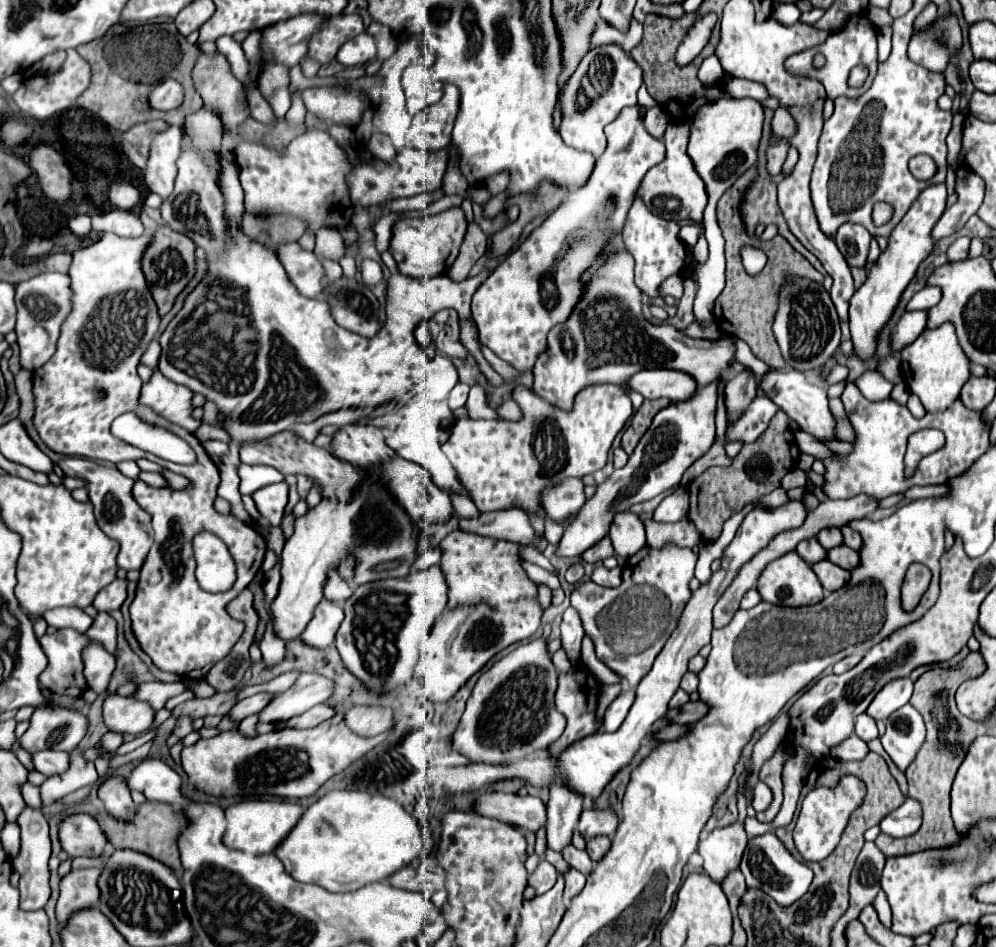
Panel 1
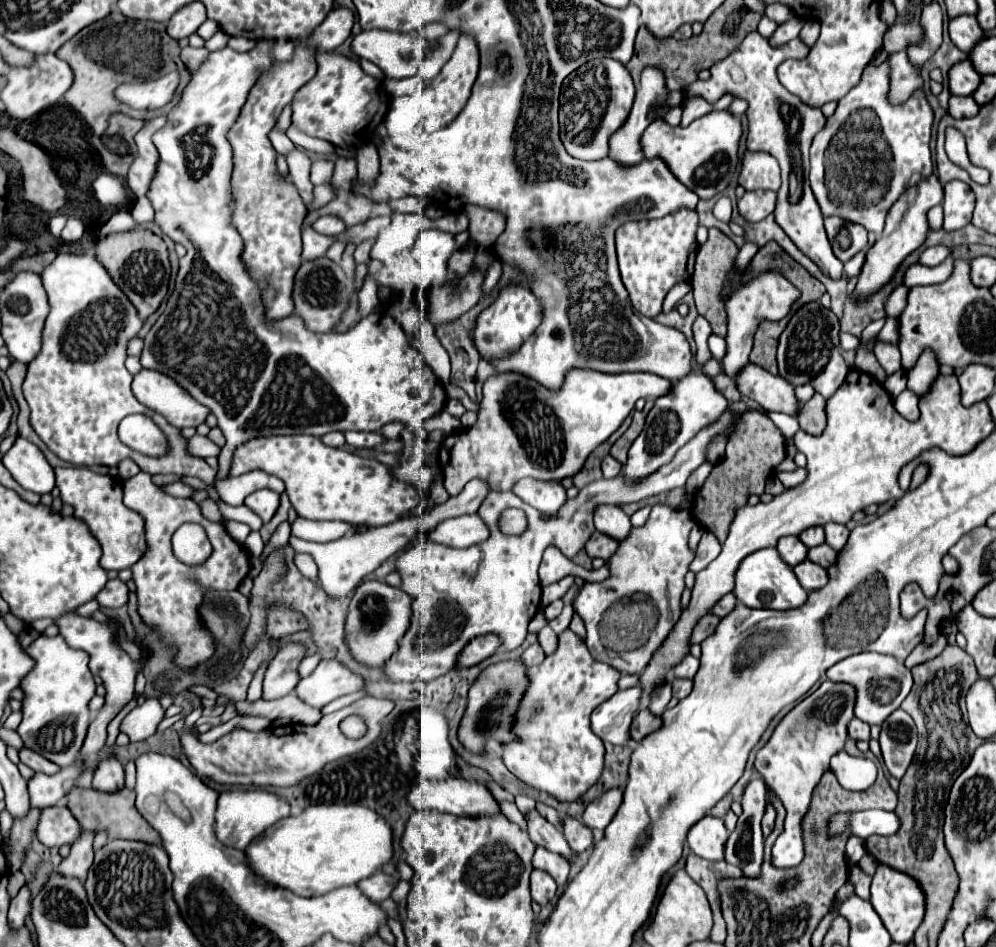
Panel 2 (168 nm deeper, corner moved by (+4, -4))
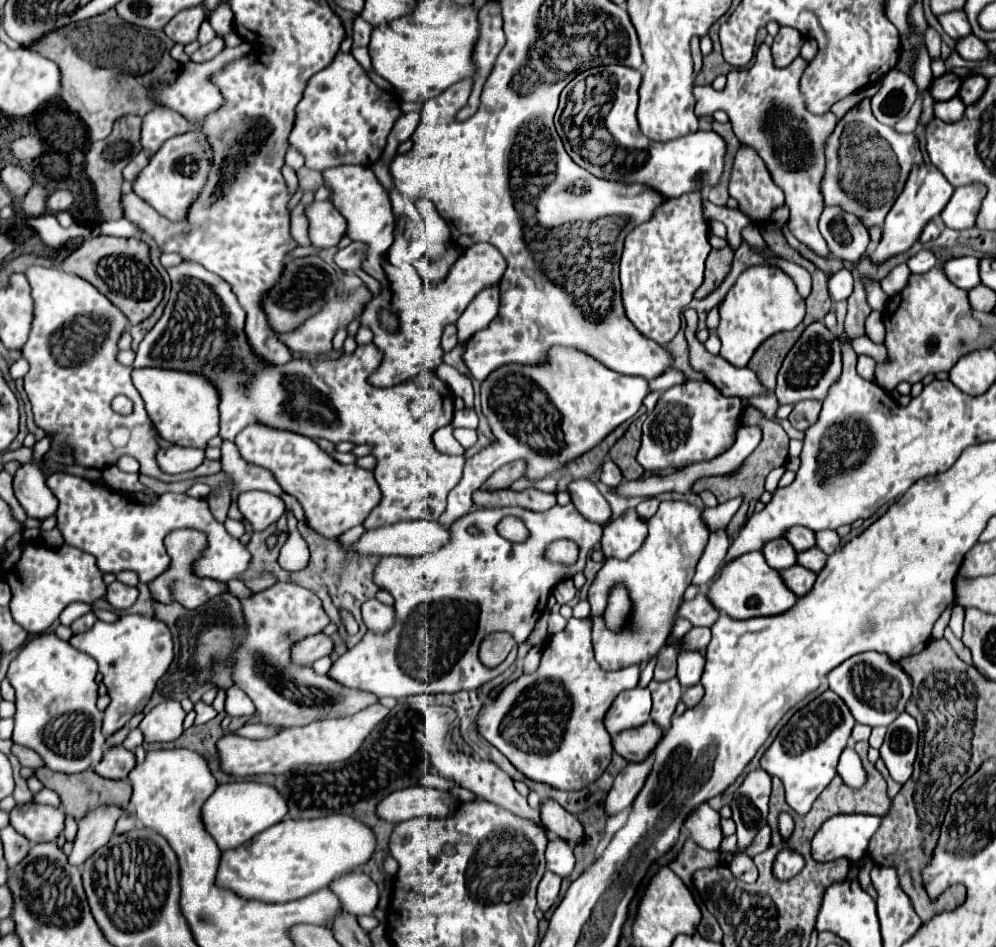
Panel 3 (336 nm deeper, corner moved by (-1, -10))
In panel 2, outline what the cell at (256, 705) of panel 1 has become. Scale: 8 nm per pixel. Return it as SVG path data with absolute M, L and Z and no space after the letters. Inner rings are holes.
M287 645L283 647L277 657L271 661L271 665L265 671L263 681L263 699L273 701L289 695L299 677L297 677L297 665L303 659L305 649L301 645Z

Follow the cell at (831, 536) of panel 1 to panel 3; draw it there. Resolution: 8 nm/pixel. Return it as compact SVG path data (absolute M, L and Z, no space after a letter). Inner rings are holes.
M790 527L786 529L784 537L790 541L790 545L796 549L796 551L806 551L814 545L814 531L806 529L806 527Z

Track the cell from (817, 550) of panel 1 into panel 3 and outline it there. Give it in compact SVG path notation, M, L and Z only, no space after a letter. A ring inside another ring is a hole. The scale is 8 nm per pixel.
M778 537L778 539L772 539L772 541L764 543L762 555L772 569L780 571L780 569L786 569L786 567L794 565L796 551L794 551L794 547L790 547L790 543L786 543L784 537Z

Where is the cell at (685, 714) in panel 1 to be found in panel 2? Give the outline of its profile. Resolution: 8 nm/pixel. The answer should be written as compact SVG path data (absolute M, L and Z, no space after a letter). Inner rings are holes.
M641 709L639 715L635 717L633 725L631 725L631 733L633 733L633 741L641 741L643 737L647 737L649 733L657 731L663 727L663 719L653 715L649 709Z

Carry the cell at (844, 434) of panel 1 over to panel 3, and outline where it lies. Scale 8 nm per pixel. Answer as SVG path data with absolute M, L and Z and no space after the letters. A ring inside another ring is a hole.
M802 401L802 403L794 405L792 413L788 415L788 421L790 421L796 429L804 431L804 429L808 429L810 425L814 425L814 423L818 421L820 409L822 409L822 403L820 403L820 401Z

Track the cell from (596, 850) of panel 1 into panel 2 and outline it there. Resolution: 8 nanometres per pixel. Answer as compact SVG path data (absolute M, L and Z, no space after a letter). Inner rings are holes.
M565 819L563 823L563 833L569 841L569 847L573 849L573 853L585 853L589 847L593 847L593 833L589 827L585 827L581 821L577 819Z

